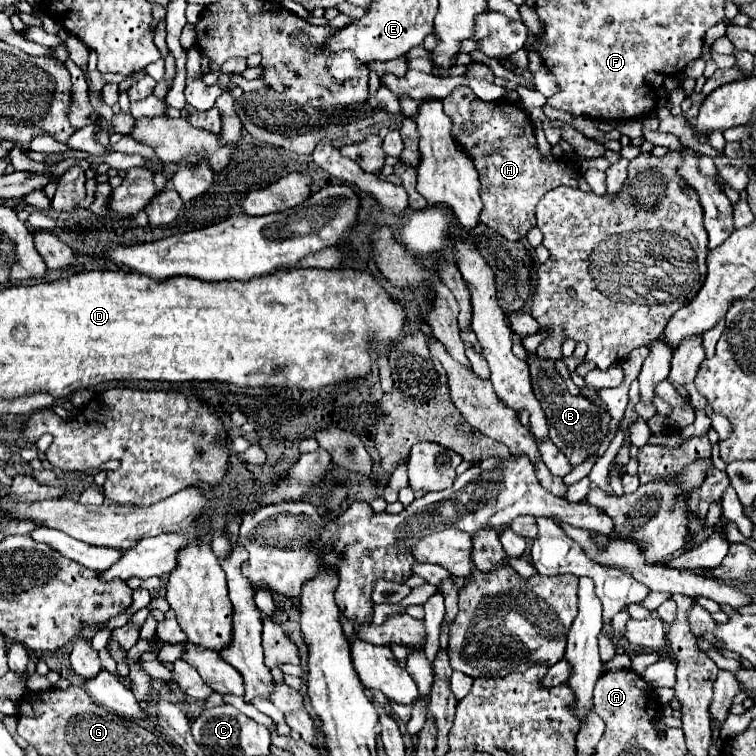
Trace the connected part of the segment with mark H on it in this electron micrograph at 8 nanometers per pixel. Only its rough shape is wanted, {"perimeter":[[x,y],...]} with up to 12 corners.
{"perimeter":[[469,86],[445,100],[481,180],[481,222],[507,240],[535,226],[577,165],[547,164],[515,102]]}

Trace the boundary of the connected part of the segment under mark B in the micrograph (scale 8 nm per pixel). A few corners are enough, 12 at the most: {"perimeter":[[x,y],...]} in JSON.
{"perimeter":[[529,356],[551,442],[573,466],[609,434],[611,414],[569,394],[555,360]]}

